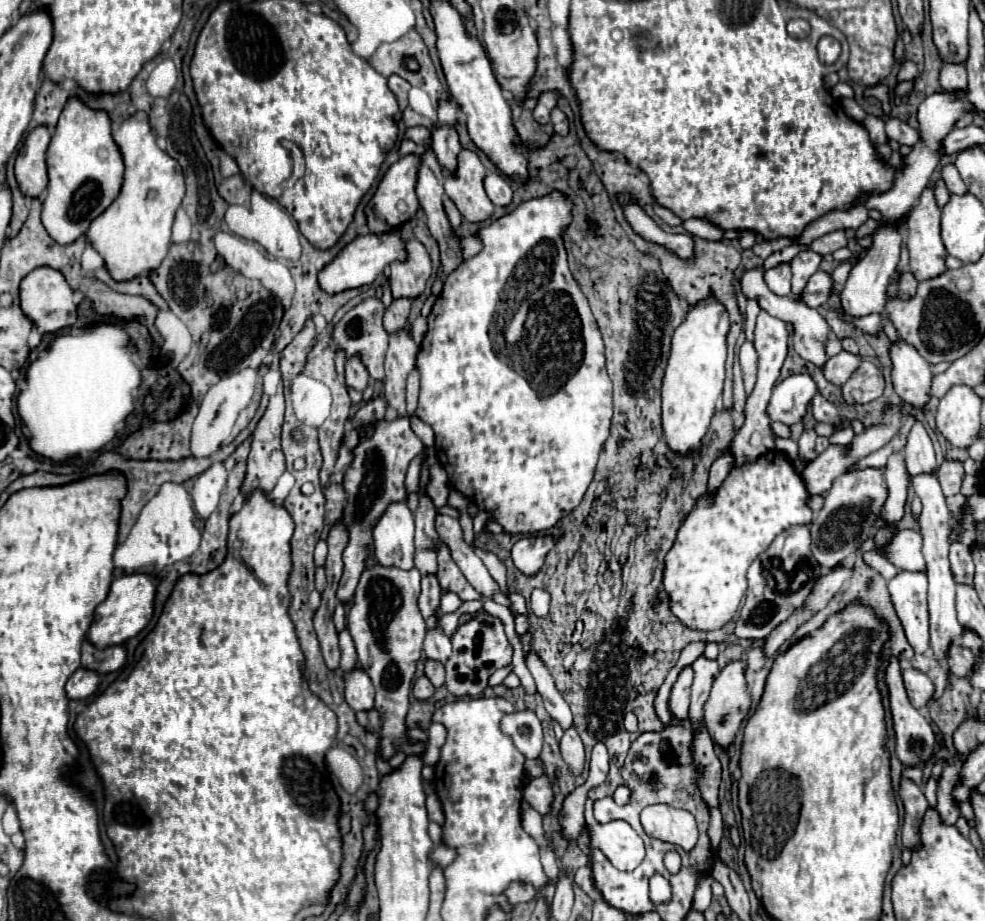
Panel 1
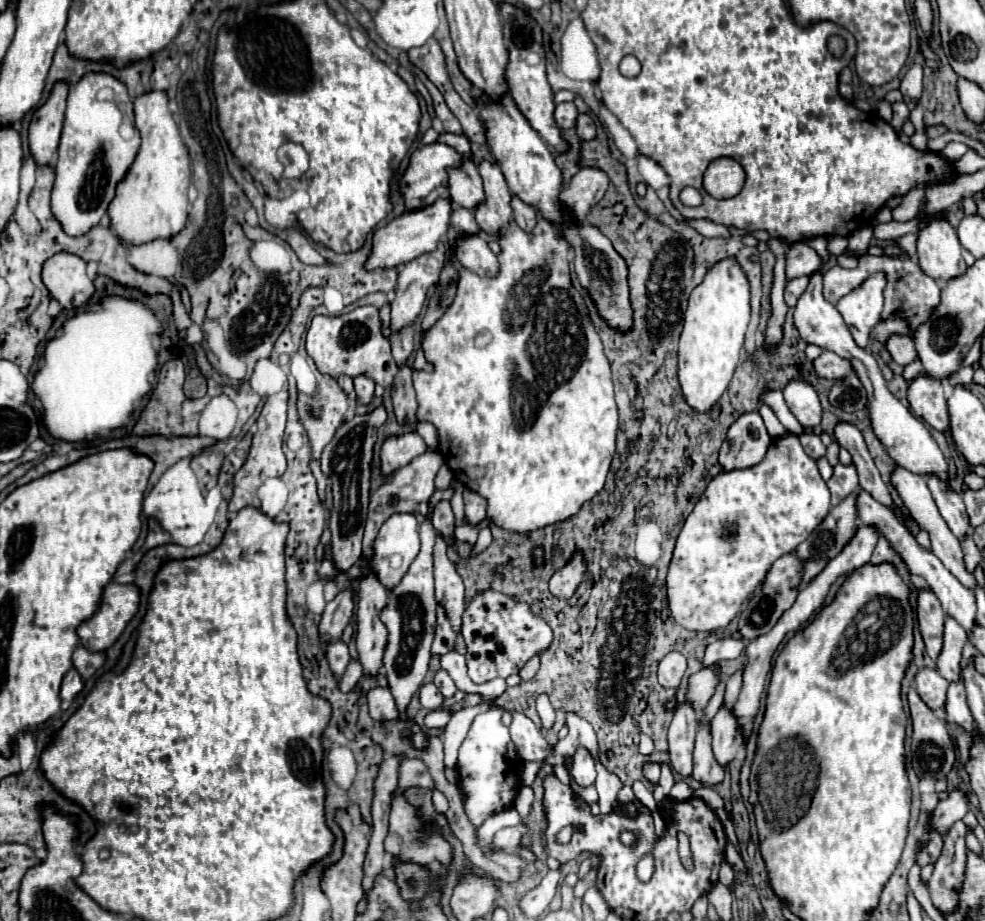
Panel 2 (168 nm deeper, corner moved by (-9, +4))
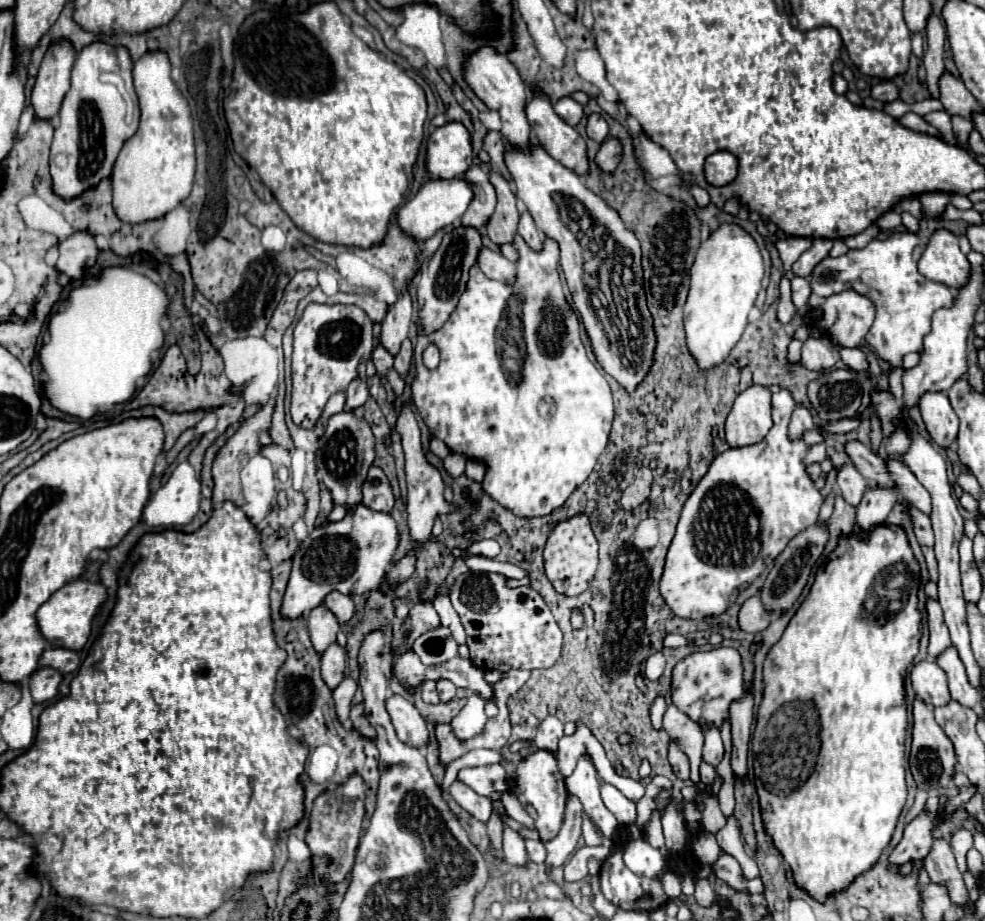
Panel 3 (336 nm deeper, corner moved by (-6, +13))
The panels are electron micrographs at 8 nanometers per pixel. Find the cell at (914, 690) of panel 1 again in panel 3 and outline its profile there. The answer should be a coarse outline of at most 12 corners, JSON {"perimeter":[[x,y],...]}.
{"perimeter":[[937,662],[911,670],[917,698],[927,706],[945,706],[951,696],[947,674]]}

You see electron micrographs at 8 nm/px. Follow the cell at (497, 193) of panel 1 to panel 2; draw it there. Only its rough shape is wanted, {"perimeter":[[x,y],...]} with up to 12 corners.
{"perimeter":[[512,195],[514,221],[524,231],[536,225],[534,207]]}

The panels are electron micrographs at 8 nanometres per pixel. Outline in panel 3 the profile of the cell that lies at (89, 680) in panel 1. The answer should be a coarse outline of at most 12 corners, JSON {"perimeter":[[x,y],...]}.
{"perimeter":[[41,668],[29,678],[35,704],[53,700],[61,674]]}

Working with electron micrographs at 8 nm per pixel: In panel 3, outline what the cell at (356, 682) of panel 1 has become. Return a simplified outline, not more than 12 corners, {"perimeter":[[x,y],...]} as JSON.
{"perimeter":[[403,696],[387,700],[399,740],[427,748],[431,732],[419,710]]}

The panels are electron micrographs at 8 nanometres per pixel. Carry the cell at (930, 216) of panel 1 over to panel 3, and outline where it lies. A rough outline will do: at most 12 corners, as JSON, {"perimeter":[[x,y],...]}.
{"perimeter":[[937,230],[919,272],[951,290],[969,282],[957,236]]}

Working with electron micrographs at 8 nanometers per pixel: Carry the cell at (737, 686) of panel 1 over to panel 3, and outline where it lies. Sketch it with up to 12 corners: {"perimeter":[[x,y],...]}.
{"perimeter":[[717,728],[705,732],[703,760],[717,766],[723,742]]}

